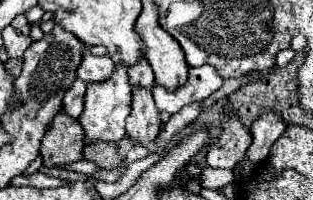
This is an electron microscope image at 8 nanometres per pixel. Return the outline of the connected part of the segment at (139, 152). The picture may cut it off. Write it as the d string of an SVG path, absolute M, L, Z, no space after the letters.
M134 145L134 147L130 149L130 153L128 153L126 161L124 161L124 167L122 167L122 171L126 169L126 165L128 165L128 163L132 163L132 161L138 161L138 159L144 159L144 157L148 157L148 155L150 155L150 151L148 151L146 147L140 147L140 145Z

